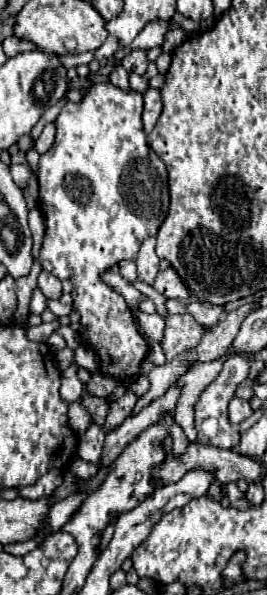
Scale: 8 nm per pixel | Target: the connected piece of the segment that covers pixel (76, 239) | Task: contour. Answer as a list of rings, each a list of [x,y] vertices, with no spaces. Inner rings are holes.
[[[101,82],[101,84],[93,84],[91,88],[85,90],[85,96],[81,102],[67,102],[61,110],[61,114],[57,116],[55,120],[55,126],[57,126],[57,134],[55,134],[55,142],[53,146],[41,154],[39,158],[39,168],[37,168],[37,176],[39,176],[39,200],[41,200],[41,212],[45,216],[45,238],[43,238],[43,244],[41,244],[41,250],[39,250],[39,262],[43,266],[43,270],[55,274],[59,280],[71,280],[73,284],[73,310],[79,312],[81,316],[81,326],[83,330],[79,332],[79,338],[81,338],[81,344],[85,344],[87,348],[91,348],[97,358],[99,358],[99,372],[101,374],[107,374],[107,376],[113,376],[115,380],[119,382],[131,382],[131,378],[135,378],[139,374],[139,368],[141,368],[141,362],[145,360],[147,356],[147,342],[145,338],[139,334],[137,326],[135,326],[135,318],[133,318],[133,312],[129,310],[125,298],[115,292],[111,286],[107,286],[103,280],[101,280],[101,274],[107,272],[111,266],[123,262],[123,260],[133,260],[135,254],[139,252],[139,246],[143,240],[151,238],[157,234],[159,226],[163,224],[165,216],[167,216],[167,210],[169,210],[169,184],[167,184],[167,168],[163,164],[163,160],[151,152],[149,144],[147,144],[147,136],[143,132],[143,124],[141,124],[141,112],[143,112],[143,94],[135,92],[135,90],[121,90],[117,86],[113,86],[111,82]]]

